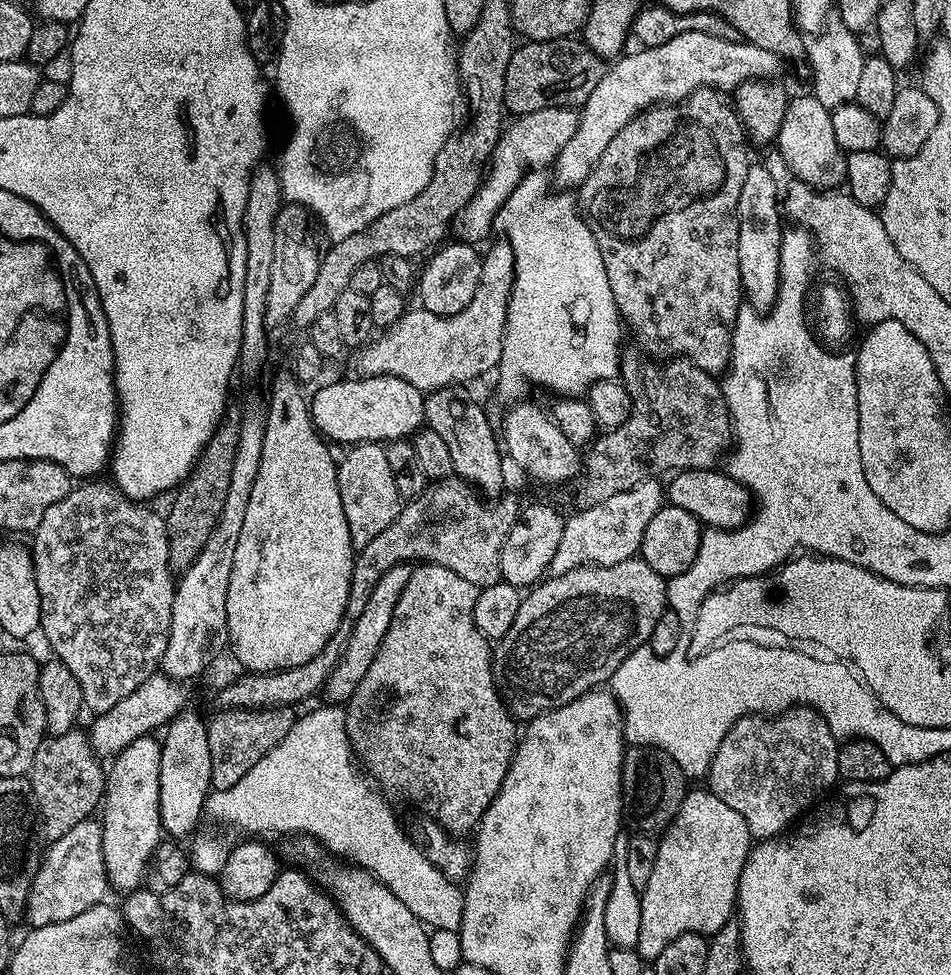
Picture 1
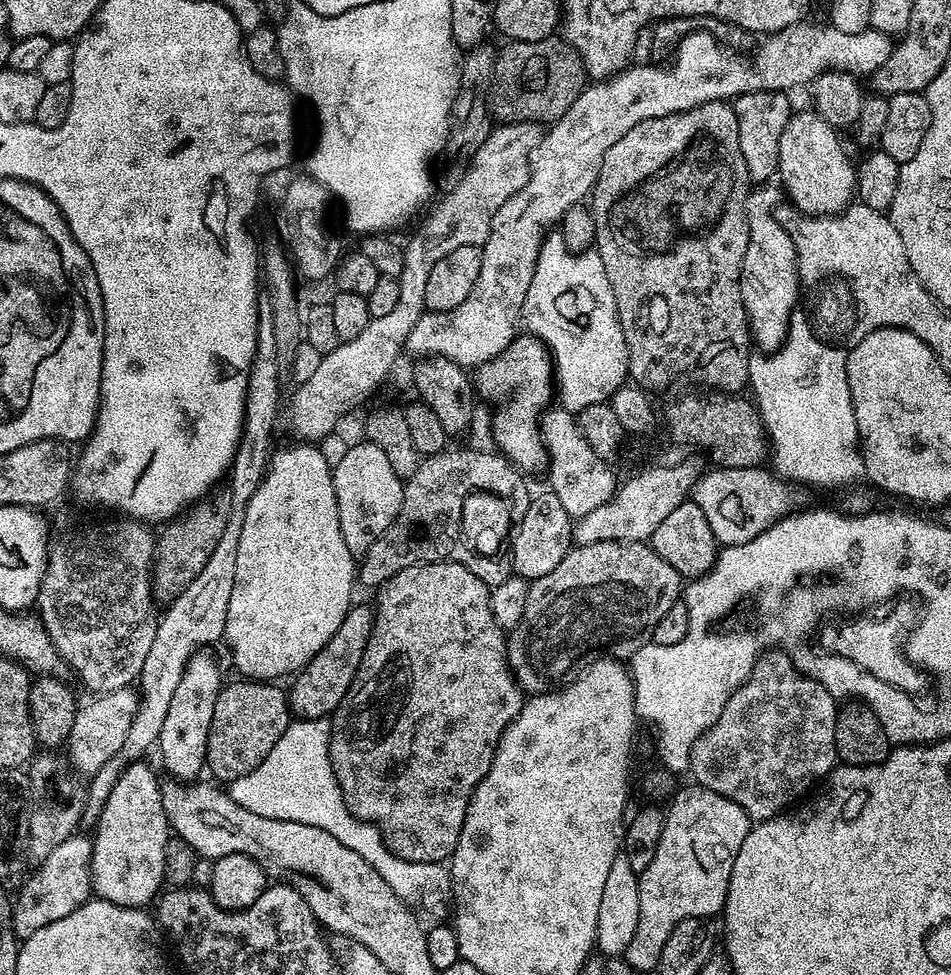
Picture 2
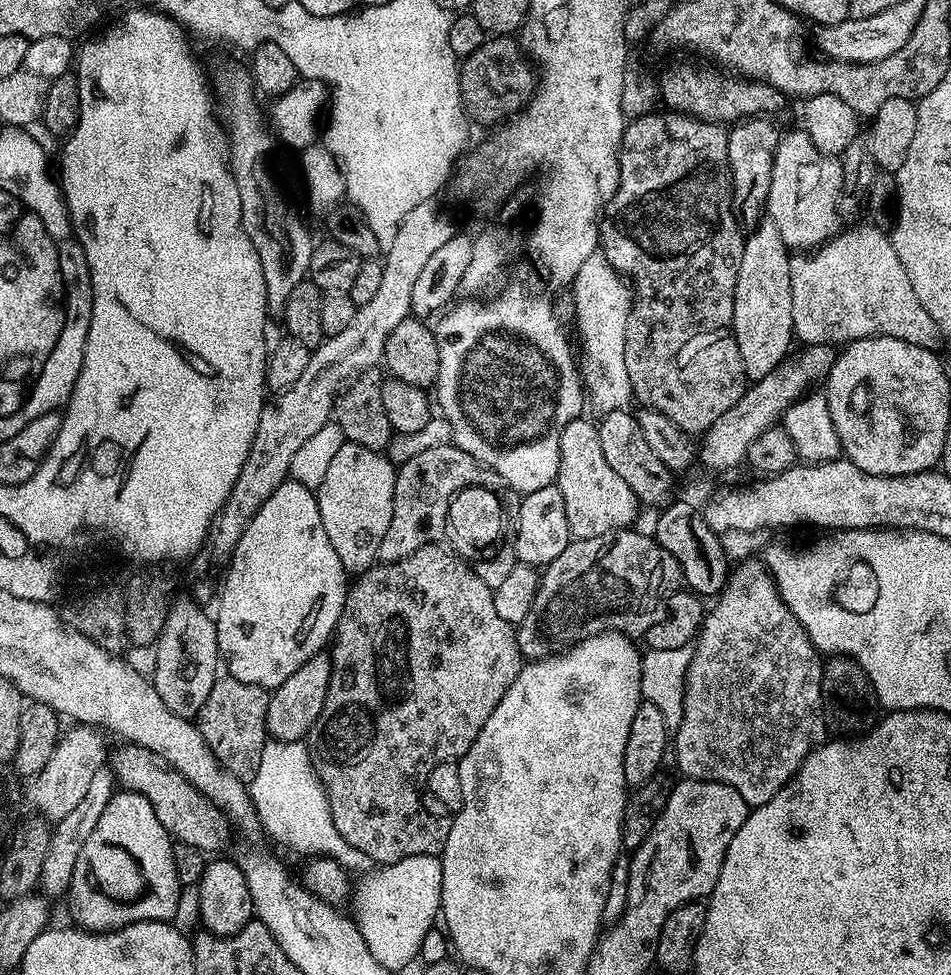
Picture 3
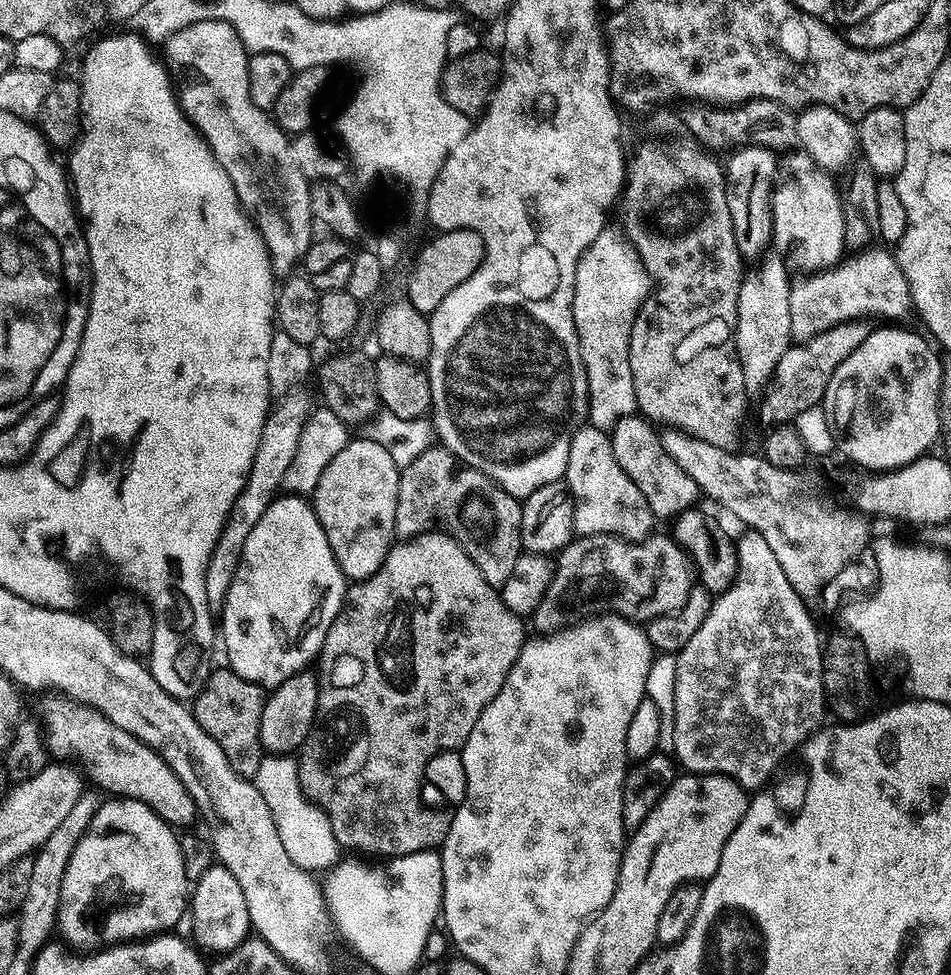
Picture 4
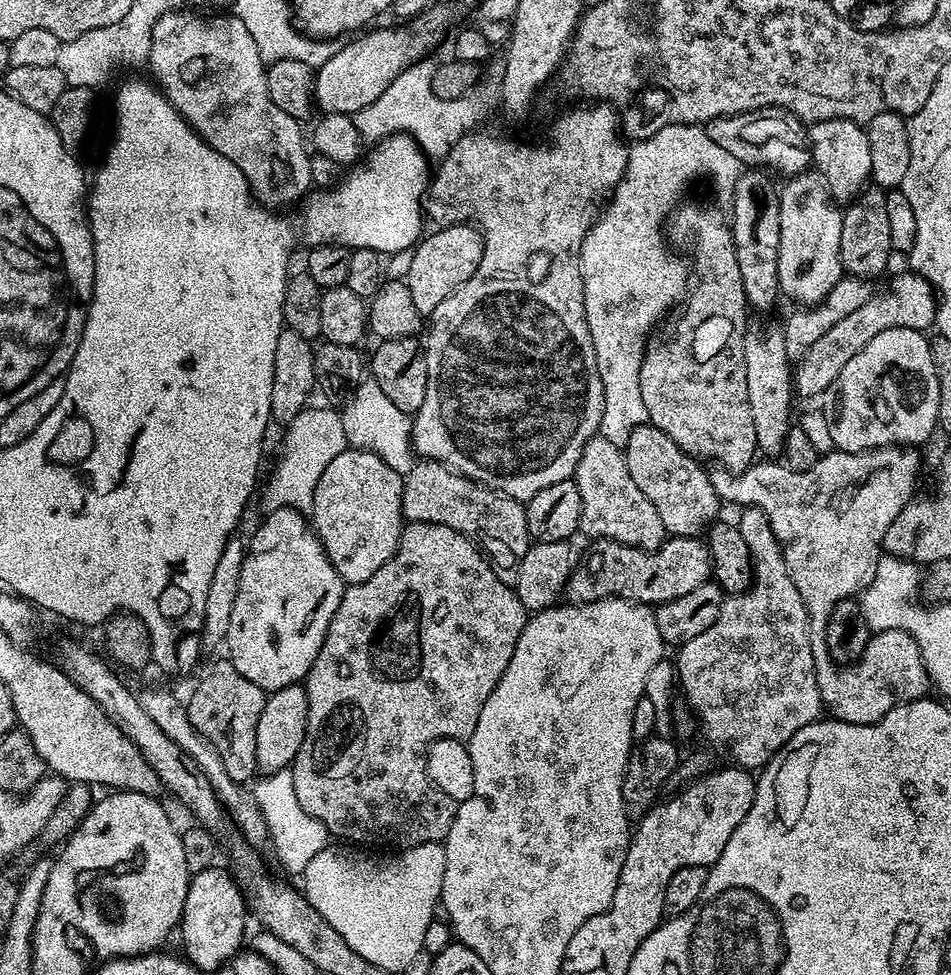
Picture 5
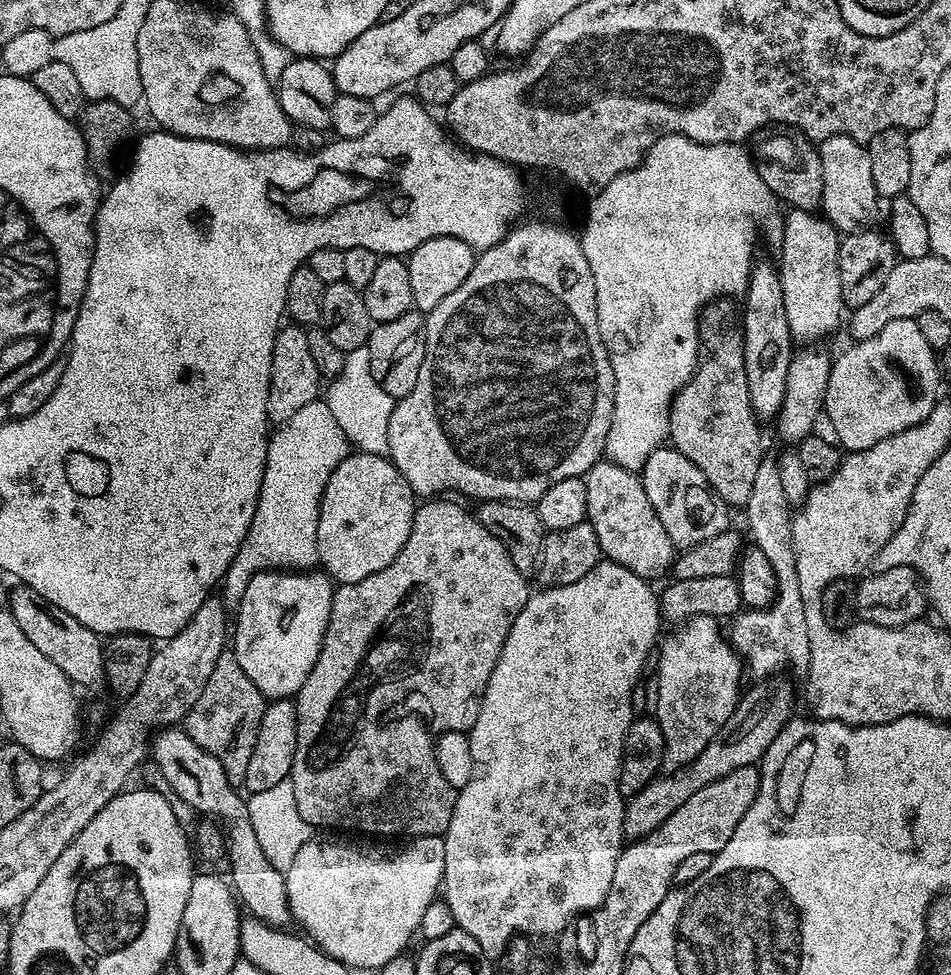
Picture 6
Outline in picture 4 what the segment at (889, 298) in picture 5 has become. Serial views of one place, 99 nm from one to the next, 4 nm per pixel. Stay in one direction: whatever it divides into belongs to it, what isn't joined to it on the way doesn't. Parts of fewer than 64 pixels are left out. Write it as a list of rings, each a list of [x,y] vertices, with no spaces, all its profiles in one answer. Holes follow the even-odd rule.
[[[858,322],[840,324],[837,328],[831,328],[814,338],[793,343],[786,350],[786,354],[782,354],[782,358],[778,358],[778,366],[768,382],[768,387],[759,397],[759,400],[761,399],[760,420],[764,423],[764,426],[787,424],[795,421],[796,416],[802,414],[802,410],[817,407],[824,399],[826,386],[830,386],[830,378],[834,378],[834,370],[838,370],[838,366],[842,366],[842,362],[846,358],[850,358],[850,354],[854,354],[854,350],[858,350],[858,346],[862,346],[862,342],[868,337],[869,331],[867,325]]]

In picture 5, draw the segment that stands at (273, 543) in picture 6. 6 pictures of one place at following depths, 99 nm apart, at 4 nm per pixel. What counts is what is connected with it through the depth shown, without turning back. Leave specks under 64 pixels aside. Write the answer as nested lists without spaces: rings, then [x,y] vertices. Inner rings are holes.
[[[309,406],[301,410],[286,426],[288,432],[284,436],[284,445],[280,448],[280,457],[276,460],[276,465],[272,468],[272,473],[268,476],[268,481],[263,481],[265,509],[273,508],[293,508],[295,512],[311,513],[314,502],[314,486],[318,486],[318,478],[322,478],[322,470],[334,462],[338,454],[342,454],[345,448],[349,447],[346,433],[342,428],[342,416],[335,408],[315,408]]]

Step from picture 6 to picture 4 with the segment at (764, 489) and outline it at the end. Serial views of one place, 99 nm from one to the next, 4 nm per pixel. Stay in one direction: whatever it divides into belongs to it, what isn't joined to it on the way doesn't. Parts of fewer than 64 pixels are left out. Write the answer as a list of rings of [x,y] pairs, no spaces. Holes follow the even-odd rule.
[[[748,530],[745,531],[745,536],[740,541],[735,541],[734,547],[736,549],[736,577],[732,579],[732,584],[722,593],[719,593],[712,601],[712,609],[706,614],[706,622],[702,622],[702,626],[698,626],[698,630],[694,633],[694,638],[690,638],[690,642],[686,642],[686,646],[681,652],[675,653],[676,658],[676,680],[673,682],[674,694],[674,710],[670,713],[670,720],[672,720],[672,748],[675,759],[678,761],[679,767],[688,774],[699,774],[701,776],[728,776],[731,780],[737,780],[745,790],[760,790],[769,783],[768,780],[780,768],[780,763],[787,758],[788,755],[795,753],[805,742],[808,741],[809,736],[821,727],[822,721],[820,719],[826,716],[826,701],[824,699],[824,683],[822,682],[822,674],[824,673],[824,653],[822,651],[822,636],[820,640],[820,632],[816,629],[816,624],[812,621],[812,616],[808,613],[809,605],[801,600],[797,585],[792,585],[793,582],[789,576],[782,574],[782,565],[778,562],[778,558],[774,558],[774,550],[770,550],[766,538],[762,538],[762,534]]]

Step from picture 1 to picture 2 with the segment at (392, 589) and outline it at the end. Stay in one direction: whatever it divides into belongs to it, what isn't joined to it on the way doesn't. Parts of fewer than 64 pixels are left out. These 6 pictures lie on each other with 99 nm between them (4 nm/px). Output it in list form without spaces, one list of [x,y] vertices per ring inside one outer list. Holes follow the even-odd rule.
[[[356,602],[349,607],[348,613],[342,618],[330,642],[326,642],[326,646],[322,646],[322,650],[318,650],[318,654],[314,654],[314,658],[310,658],[310,662],[295,673],[291,681],[292,688],[290,687],[288,692],[288,707],[293,717],[306,720],[323,720],[331,717],[336,707],[342,702],[342,698],[346,698],[358,674],[358,666],[370,642],[375,621],[376,613],[371,603]]]

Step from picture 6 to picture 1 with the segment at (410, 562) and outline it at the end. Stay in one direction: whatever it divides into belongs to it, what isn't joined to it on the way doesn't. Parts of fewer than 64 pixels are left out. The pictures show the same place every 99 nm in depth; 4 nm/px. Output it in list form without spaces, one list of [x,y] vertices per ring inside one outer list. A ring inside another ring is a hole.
[[[421,563],[413,567],[410,580],[406,582],[406,588],[398,598],[398,606],[394,606],[394,618],[390,622],[390,630],[386,630],[386,638],[382,638],[382,646],[378,646],[378,654],[374,654],[374,662],[370,662],[370,670],[366,670],[366,678],[358,682],[358,690],[354,690],[354,694],[344,708],[346,734],[352,747],[353,757],[358,761],[359,767],[385,793],[393,792],[394,795],[409,800],[414,807],[421,808],[432,822],[448,834],[468,831],[471,833],[479,825],[484,811],[492,805],[493,798],[500,792],[504,776],[508,773],[508,765],[512,763],[512,753],[516,751],[518,743],[518,728],[516,732],[516,724],[512,721],[513,713],[498,687],[498,676],[494,671],[493,645],[478,630],[474,622],[477,591],[477,585],[462,578],[462,574],[454,574],[454,570],[446,570],[446,566]]]

